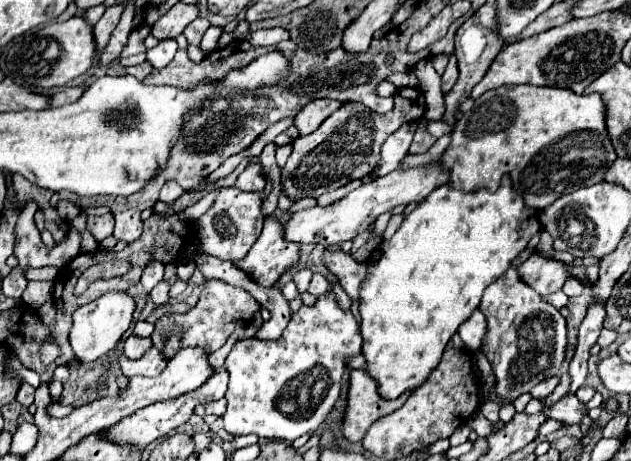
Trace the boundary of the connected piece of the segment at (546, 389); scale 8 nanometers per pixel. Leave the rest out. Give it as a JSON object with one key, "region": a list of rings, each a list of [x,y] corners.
{"region":[[[550,377],[550,379],[544,379],[542,383],[538,383],[532,391],[530,391],[530,395],[532,397],[536,397],[536,399],[546,399],[548,395],[552,395],[552,391],[558,387],[558,377]]]}

